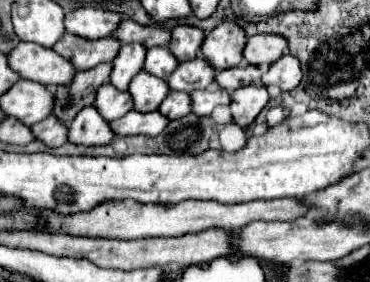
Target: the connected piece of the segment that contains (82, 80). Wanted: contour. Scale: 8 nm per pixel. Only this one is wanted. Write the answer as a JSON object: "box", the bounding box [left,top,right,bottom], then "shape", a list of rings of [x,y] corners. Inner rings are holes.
{"box":[53,64,113,124],"shape":[[[99,64],[91,70],[77,72],[71,84],[55,86],[55,108],[53,114],[63,122],[71,124],[71,120],[77,116],[77,112],[85,106],[91,106],[95,102],[95,94],[101,84],[109,82],[109,74],[113,70],[113,64]]]}

